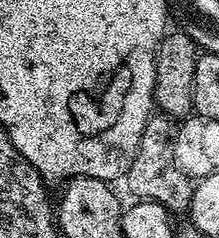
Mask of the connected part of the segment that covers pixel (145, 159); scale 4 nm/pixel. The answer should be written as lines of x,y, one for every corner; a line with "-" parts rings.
152,114
147,119
147,125
141,134
141,142
137,146
137,154
129,166
125,180
126,183
131,183
132,190
137,194
135,196
144,201
159,203
170,210
187,210
190,206
193,180
179,169
175,161
172,141
175,139
176,131
177,124
172,117

